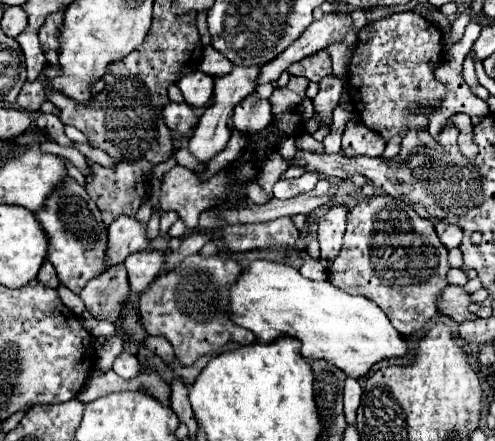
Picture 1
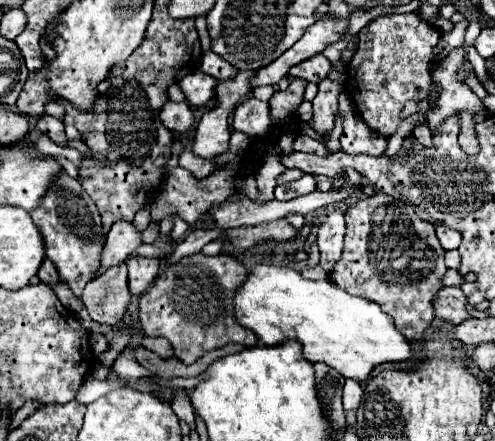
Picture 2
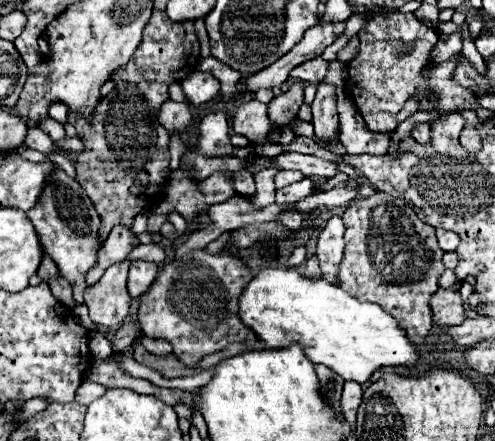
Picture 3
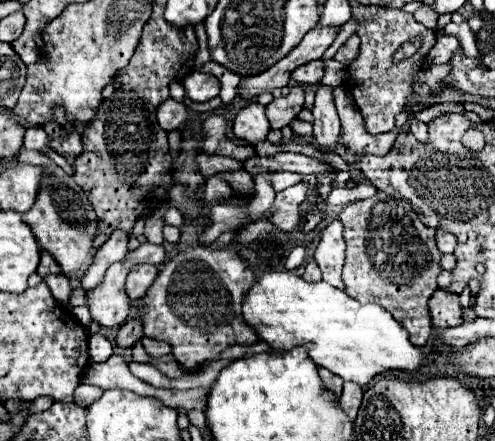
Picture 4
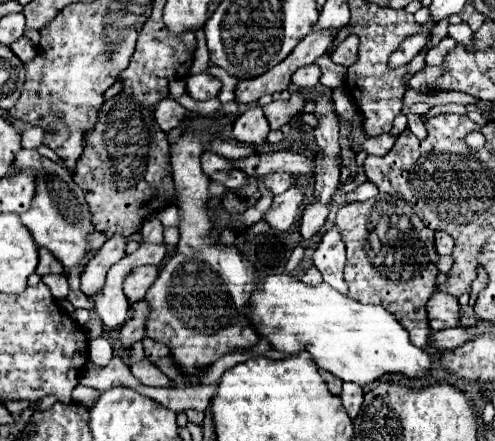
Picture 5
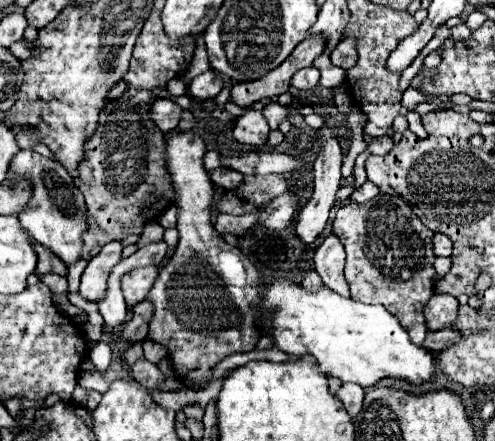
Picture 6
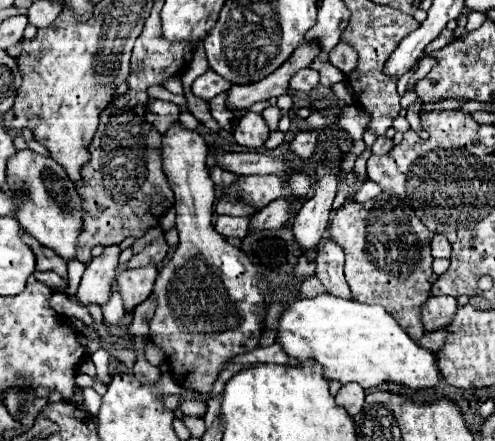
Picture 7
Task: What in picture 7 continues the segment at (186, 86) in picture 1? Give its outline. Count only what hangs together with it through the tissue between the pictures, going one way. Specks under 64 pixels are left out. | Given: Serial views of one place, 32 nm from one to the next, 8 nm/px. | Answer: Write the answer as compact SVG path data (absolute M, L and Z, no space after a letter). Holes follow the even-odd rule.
M208 70L208 72L204 72L200 78L196 78L194 80L194 84L192 84L192 92L198 96L198 98L202 98L202 100L212 100L214 96L218 96L218 94L222 94L222 92L228 92L230 90L230 82L228 80L224 80L222 76L218 76L214 70Z

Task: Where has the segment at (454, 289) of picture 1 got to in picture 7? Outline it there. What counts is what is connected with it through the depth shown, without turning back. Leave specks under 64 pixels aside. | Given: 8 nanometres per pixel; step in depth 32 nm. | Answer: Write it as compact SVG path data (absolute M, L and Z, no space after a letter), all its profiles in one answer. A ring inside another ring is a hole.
M432 296L424 302L422 308L422 324L426 330L446 328L456 314L458 302L452 296Z

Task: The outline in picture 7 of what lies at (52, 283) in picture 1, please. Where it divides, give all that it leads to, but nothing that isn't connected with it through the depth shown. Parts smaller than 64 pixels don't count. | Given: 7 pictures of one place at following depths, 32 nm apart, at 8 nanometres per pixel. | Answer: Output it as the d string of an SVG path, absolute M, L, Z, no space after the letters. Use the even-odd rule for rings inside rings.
M20 228L20 236L22 236L22 240L32 248L32 252L34 252L34 256L36 256L36 270L40 270L40 272L52 270L52 272L56 272L58 276L62 276L64 280L68 280L66 260L60 260L60 256L56 256L56 252L44 248L38 240L32 240L32 236L28 236L28 232L24 232L24 228Z

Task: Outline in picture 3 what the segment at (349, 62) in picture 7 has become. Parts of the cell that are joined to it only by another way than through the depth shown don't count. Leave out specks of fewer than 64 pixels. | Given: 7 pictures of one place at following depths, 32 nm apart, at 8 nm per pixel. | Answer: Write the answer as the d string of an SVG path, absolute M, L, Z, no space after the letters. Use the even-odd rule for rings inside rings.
M352 36L350 40L348 40L348 44L338 52L338 60L342 62L342 64L348 64L354 56L356 56L356 50L358 50L358 36Z

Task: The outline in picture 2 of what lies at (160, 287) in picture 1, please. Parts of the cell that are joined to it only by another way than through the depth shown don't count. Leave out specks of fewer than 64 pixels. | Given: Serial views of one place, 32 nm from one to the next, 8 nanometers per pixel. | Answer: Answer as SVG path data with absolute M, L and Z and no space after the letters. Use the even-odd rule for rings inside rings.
M196 252L166 266L140 296L142 332L146 336L166 338L174 348L174 356L184 364L194 364L202 354L230 342L256 346L256 336L248 328L242 328L234 314L234 294L246 278L248 270L244 264L228 254L204 256Z

